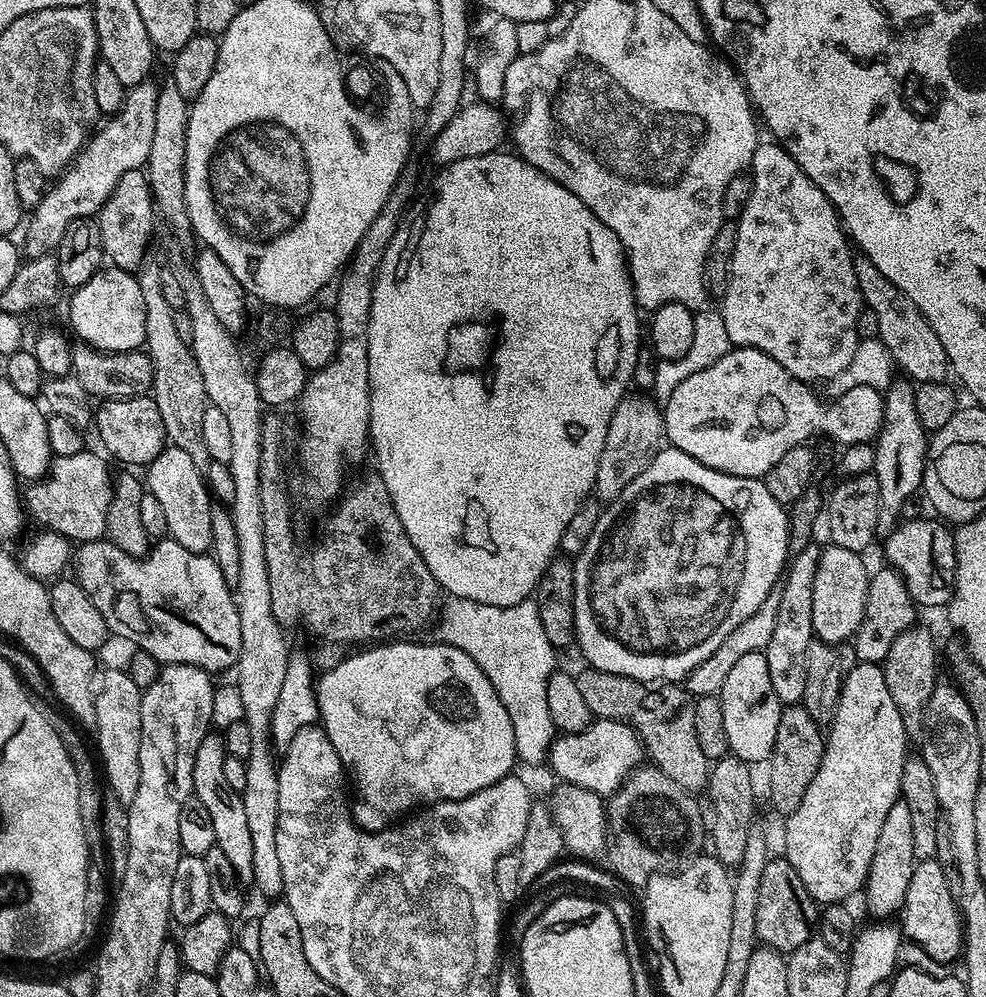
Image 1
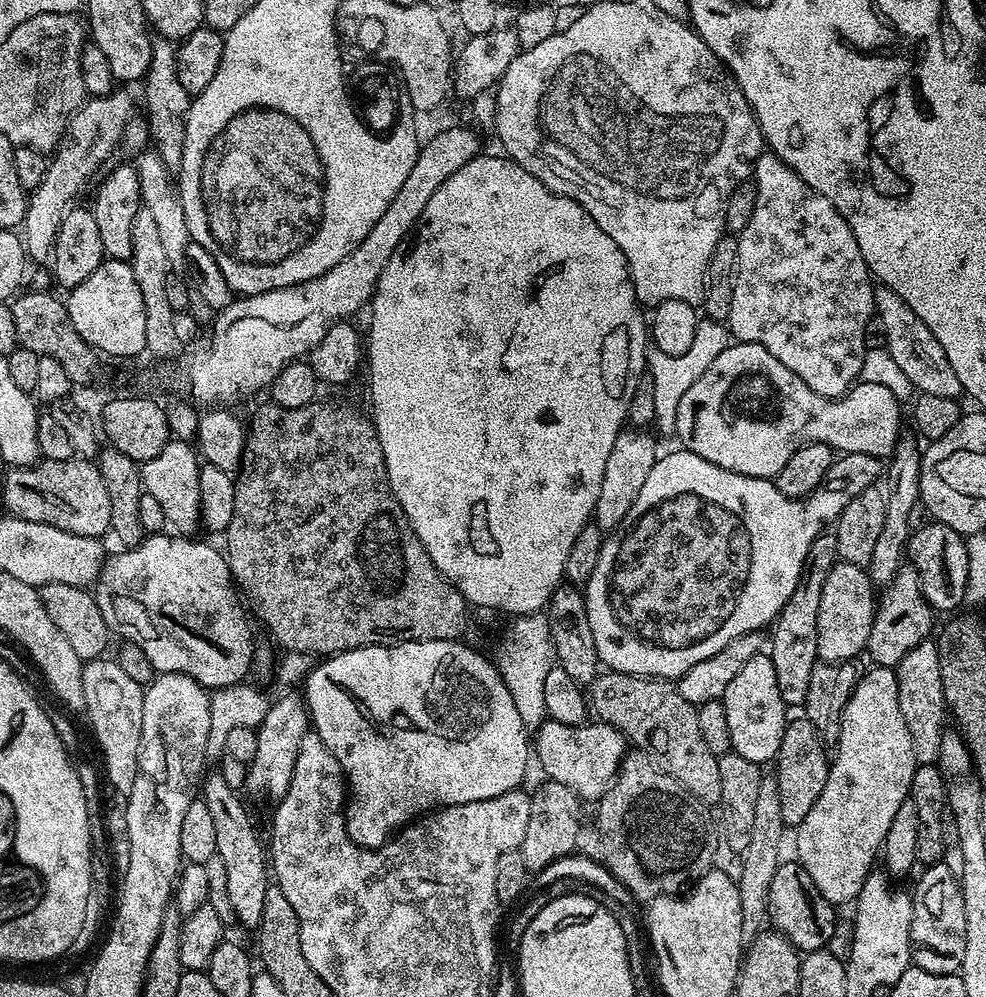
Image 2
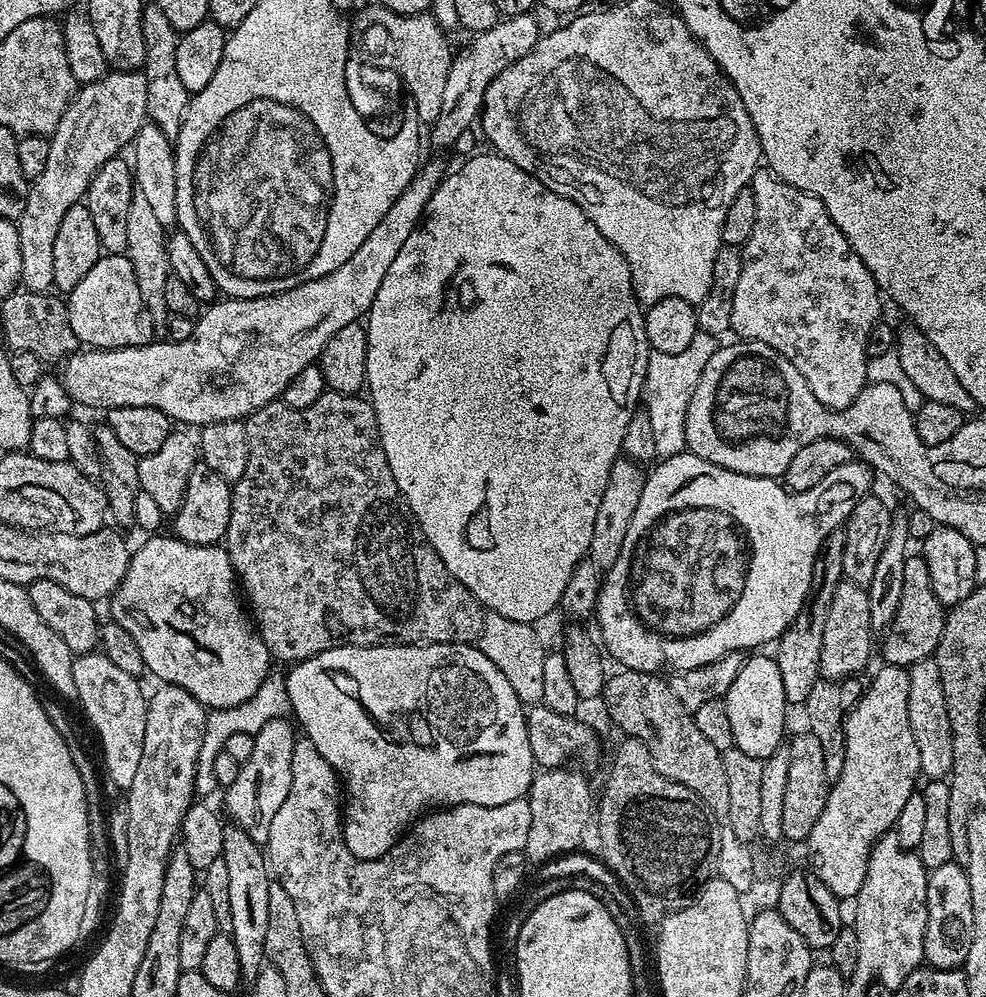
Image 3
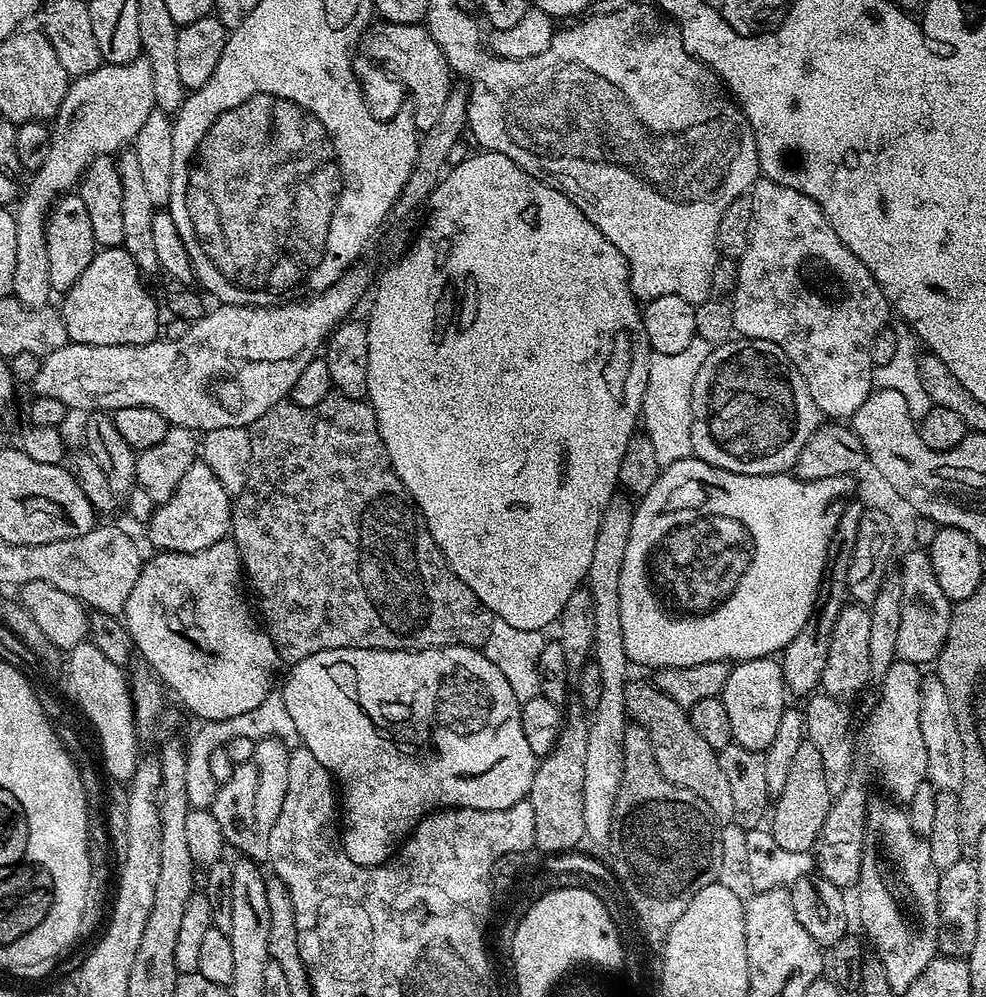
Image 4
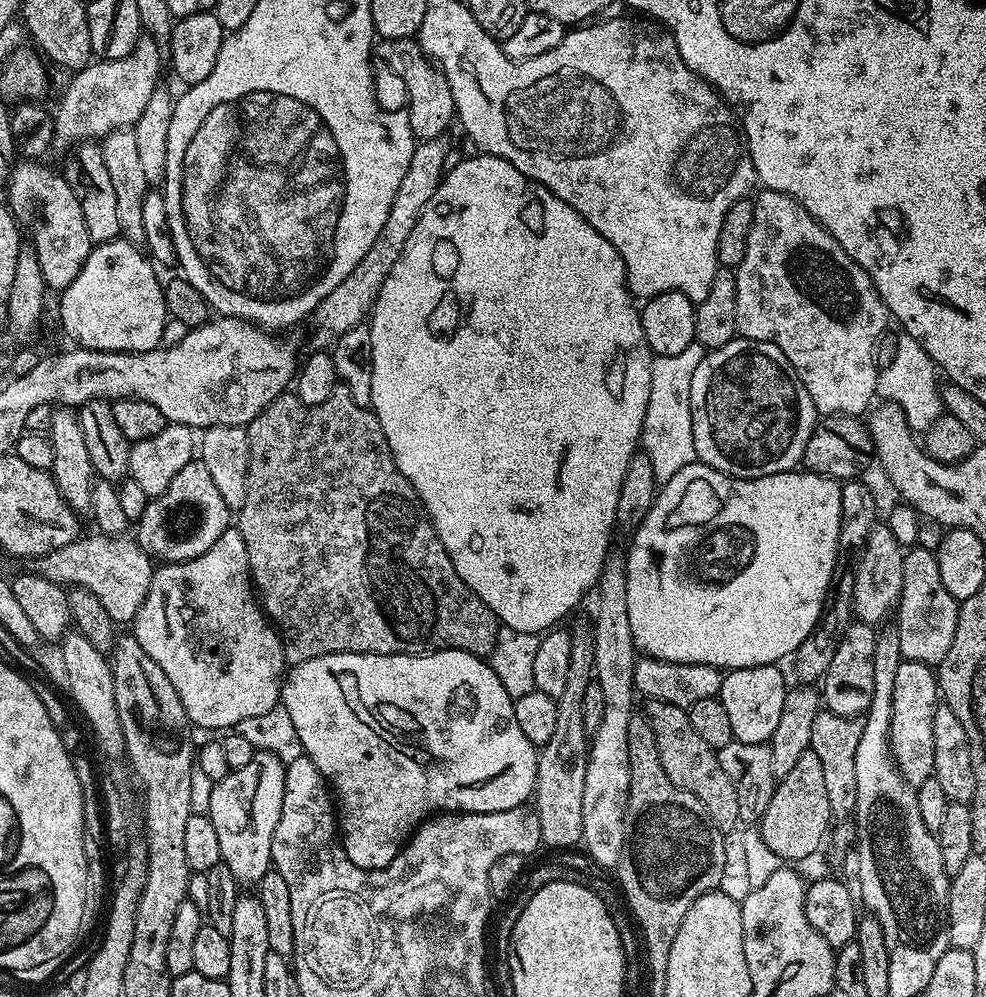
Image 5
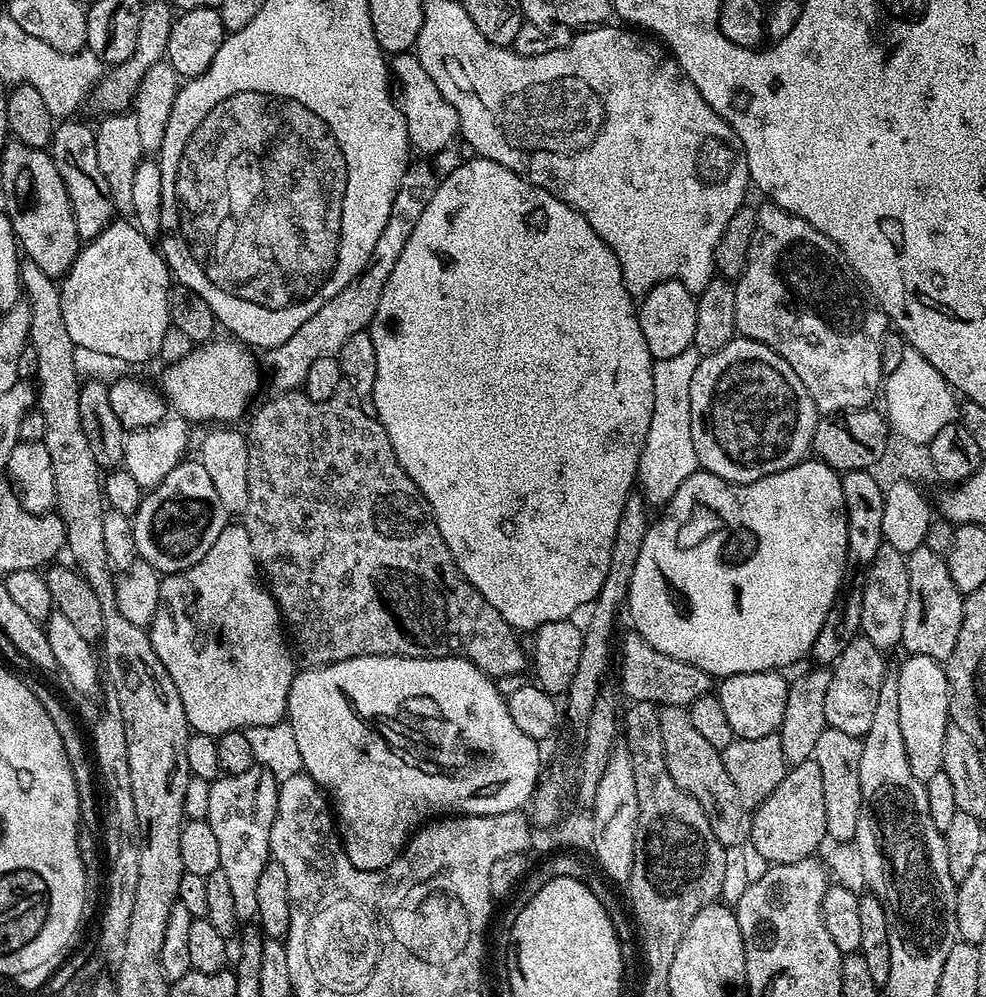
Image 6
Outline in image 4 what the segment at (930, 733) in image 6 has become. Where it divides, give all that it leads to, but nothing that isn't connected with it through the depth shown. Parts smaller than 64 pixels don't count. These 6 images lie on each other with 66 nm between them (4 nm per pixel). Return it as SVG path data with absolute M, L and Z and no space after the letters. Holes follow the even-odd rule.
M897 660L886 672L880 686L880 697L862 728L862 748L868 751L868 760L876 767L884 784L895 799L907 802L914 790L926 783L926 746L922 742L922 726L918 722L920 709L920 682L922 672L917 665Z

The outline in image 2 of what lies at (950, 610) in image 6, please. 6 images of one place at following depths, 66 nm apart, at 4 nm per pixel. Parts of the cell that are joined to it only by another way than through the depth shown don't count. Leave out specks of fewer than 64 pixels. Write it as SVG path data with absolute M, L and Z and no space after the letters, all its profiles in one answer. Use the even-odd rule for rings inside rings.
M911 566L901 567L900 573L879 593L866 656L872 659L871 663L877 668L895 669L896 664L910 650L914 650L914 646L933 635L932 616L934 617L934 609L922 594L918 570Z

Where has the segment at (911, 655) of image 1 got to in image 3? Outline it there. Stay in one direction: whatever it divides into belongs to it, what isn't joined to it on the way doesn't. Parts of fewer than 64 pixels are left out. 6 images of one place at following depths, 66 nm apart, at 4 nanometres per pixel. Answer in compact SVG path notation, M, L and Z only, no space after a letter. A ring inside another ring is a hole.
M929 658L913 664L908 669L910 678L910 730L914 730L914 742L918 742L918 762L921 773L928 780L943 780L954 766L954 742L950 714L946 710L946 694L942 694L942 678L938 674L938 662Z

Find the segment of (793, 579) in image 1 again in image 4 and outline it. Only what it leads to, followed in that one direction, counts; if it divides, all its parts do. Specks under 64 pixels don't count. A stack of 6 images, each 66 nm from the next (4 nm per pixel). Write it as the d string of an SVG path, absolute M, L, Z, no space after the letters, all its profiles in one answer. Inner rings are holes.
M856 498L845 503L842 514L838 518L838 526L834 526L834 534L830 538L828 566L824 570L824 581L820 584L820 593L816 599L816 607L812 609L812 617L798 630L798 634L784 647L782 663L784 665L784 687L801 698L807 698L820 688L822 670L826 670L826 654L830 654L830 638L834 630L834 622L838 622L838 614L842 611L848 594L848 571L850 558L854 558L854 541L858 539L858 526L862 523L865 507Z

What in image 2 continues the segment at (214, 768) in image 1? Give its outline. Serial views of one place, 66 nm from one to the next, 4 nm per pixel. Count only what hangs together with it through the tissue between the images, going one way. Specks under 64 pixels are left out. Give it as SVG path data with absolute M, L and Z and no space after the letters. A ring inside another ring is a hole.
M219 770L209 771L203 777L202 798L210 810L210 819L214 821L216 855L220 856L223 864L226 865L226 882L228 883L230 902L234 905L236 924L239 927L252 928L252 930L259 929L262 922L262 905L266 902L266 890L270 887L270 860L266 855L265 841L263 844L256 834L256 828L252 825L251 818L248 817L248 808L240 801L241 793L230 790L230 785L226 783L226 778L222 778Z

